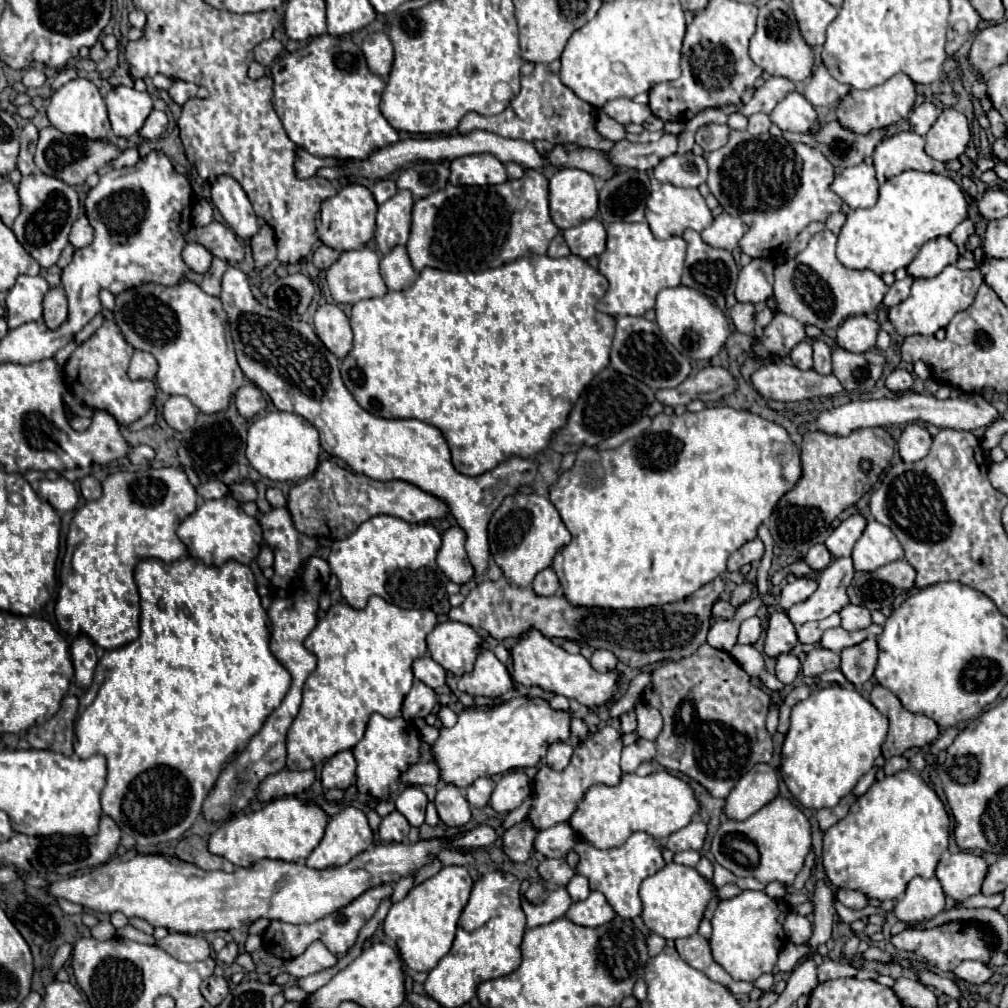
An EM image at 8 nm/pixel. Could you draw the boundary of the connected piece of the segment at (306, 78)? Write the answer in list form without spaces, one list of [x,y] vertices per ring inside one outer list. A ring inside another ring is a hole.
[[[322,34],[308,46],[272,64],[274,110],[288,138],[314,156],[364,160],[372,152],[396,144],[398,132],[380,112],[384,78],[370,72],[362,50],[348,38]]]

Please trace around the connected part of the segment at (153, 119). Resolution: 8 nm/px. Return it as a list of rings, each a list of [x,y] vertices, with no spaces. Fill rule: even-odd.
[[[154,110],[154,112],[146,118],[140,134],[142,134],[144,138],[148,138],[148,140],[154,140],[154,138],[160,138],[160,136],[166,132],[166,128],[168,128],[168,118],[166,118],[166,114]]]

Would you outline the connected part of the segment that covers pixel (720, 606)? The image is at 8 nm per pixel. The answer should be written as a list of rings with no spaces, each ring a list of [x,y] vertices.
[[[718,600],[718,602],[714,604],[714,608],[712,608],[712,614],[714,614],[714,616],[720,616],[720,618],[730,620],[730,618],[734,618],[736,608],[734,608],[730,602],[722,602],[722,600]]]

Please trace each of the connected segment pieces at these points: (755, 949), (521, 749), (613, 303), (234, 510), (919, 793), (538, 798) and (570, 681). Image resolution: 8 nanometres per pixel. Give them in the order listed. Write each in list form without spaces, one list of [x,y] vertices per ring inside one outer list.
[[[744,890],[740,896],[730,900],[720,900],[712,916],[712,936],[710,948],[714,960],[734,978],[754,982],[760,974],[772,972],[778,960],[778,952],[786,944],[786,934],[782,922],[790,908],[784,900],[770,898],[764,892]]]
[[[518,696],[518,698],[512,698],[498,706],[492,706],[488,710],[468,708],[458,714],[456,726],[440,730],[438,740],[432,744],[432,756],[434,756],[436,764],[434,762],[412,764],[410,768],[406,768],[406,772],[402,772],[402,776],[398,780],[400,780],[400,784],[422,786],[422,784],[438,784],[442,778],[442,782],[446,782],[446,784],[454,784],[456,788],[466,788],[476,778],[482,778],[482,776],[490,778],[492,774],[502,774],[502,772],[508,772],[514,768],[536,766],[546,756],[546,750],[552,742],[566,742],[568,736],[570,736],[570,714],[552,710],[550,704],[542,698]]]
[[[648,222],[608,224],[606,232],[606,250],[600,254],[598,270],[608,278],[610,286],[596,308],[610,316],[642,316],[646,310],[654,308],[654,298],[662,288],[680,284],[686,258],[686,242],[680,236],[656,240]]]
[[[232,496],[220,500],[202,502],[186,520],[178,526],[178,536],[188,548],[188,554],[202,560],[204,564],[222,566],[226,560],[238,560],[240,564],[250,564],[262,546],[262,530],[256,518],[248,516],[242,510],[242,504]]]
[[[902,770],[902,772],[894,774],[894,776],[886,776],[882,782],[874,782],[874,784],[870,786],[870,790],[868,790],[864,796],[860,796],[860,798],[856,800],[856,804],[850,808],[850,814],[848,814],[844,820],[840,820],[838,824],[834,824],[830,830],[824,832],[824,854],[822,854],[824,870],[826,870],[830,882],[832,882],[836,888],[858,890],[858,892],[864,892],[868,898],[878,898],[878,900],[894,900],[894,898],[898,900],[898,898],[904,894],[906,884],[908,884],[914,876],[922,876],[922,878],[932,878],[932,876],[934,876],[936,864],[938,864],[942,852],[948,848],[948,824],[950,824],[950,820],[948,820],[946,808],[944,808],[942,800],[938,798],[938,794],[920,778],[920,774],[910,772],[910,770]]]
[[[604,726],[602,730],[598,730],[596,734],[590,734],[586,740],[582,740],[574,748],[574,756],[562,772],[542,766],[534,778],[534,802],[528,810],[526,820],[530,820],[530,824],[536,830],[546,830],[554,824],[566,822],[590,786],[594,786],[594,784],[616,786],[622,776],[622,772],[620,772],[622,748],[624,748],[622,734],[618,730],[614,730],[612,726]]]
[[[530,628],[526,634],[518,638],[518,642],[510,648],[512,656],[512,678],[522,686],[540,686],[552,694],[562,694],[570,700],[578,700],[584,706],[602,706],[612,700],[618,692],[620,674],[596,672],[590,662],[582,654],[568,654],[562,646],[550,642],[550,638],[542,636],[536,628]]]

